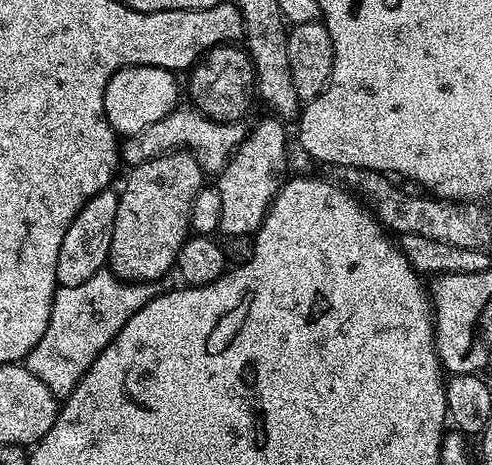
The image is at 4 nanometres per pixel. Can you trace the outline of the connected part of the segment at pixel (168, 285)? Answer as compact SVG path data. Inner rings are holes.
M108 268L98 271L87 279L87 283L79 283L79 287L60 287L53 295L51 303L51 319L47 323L47 331L43 331L43 339L35 343L33 350L25 356L23 362L26 369L41 379L49 390L59 399L68 397L79 379L95 363L97 356L123 331L123 323L139 311L139 307L147 307L151 299L182 288L183 282L175 271L164 273L154 281L120 281Z

